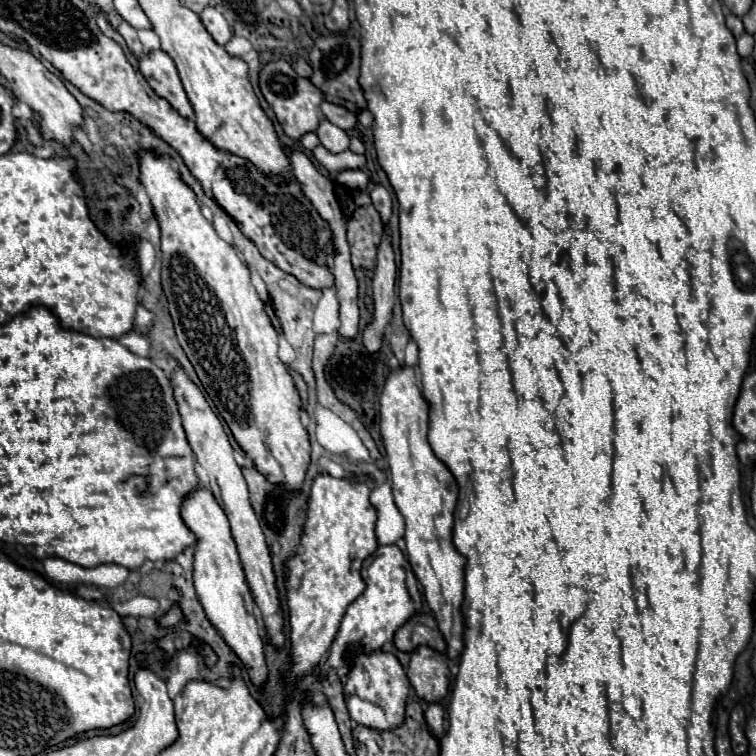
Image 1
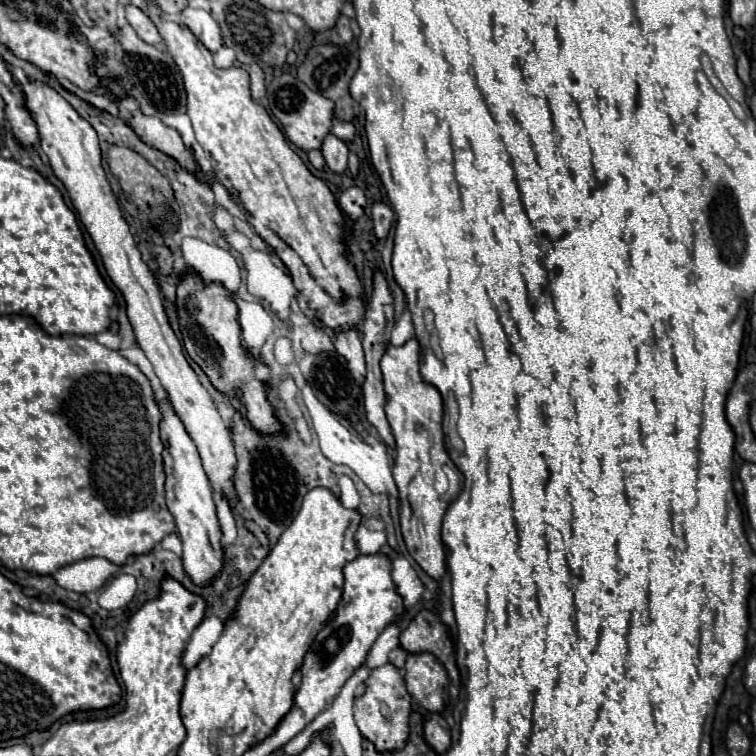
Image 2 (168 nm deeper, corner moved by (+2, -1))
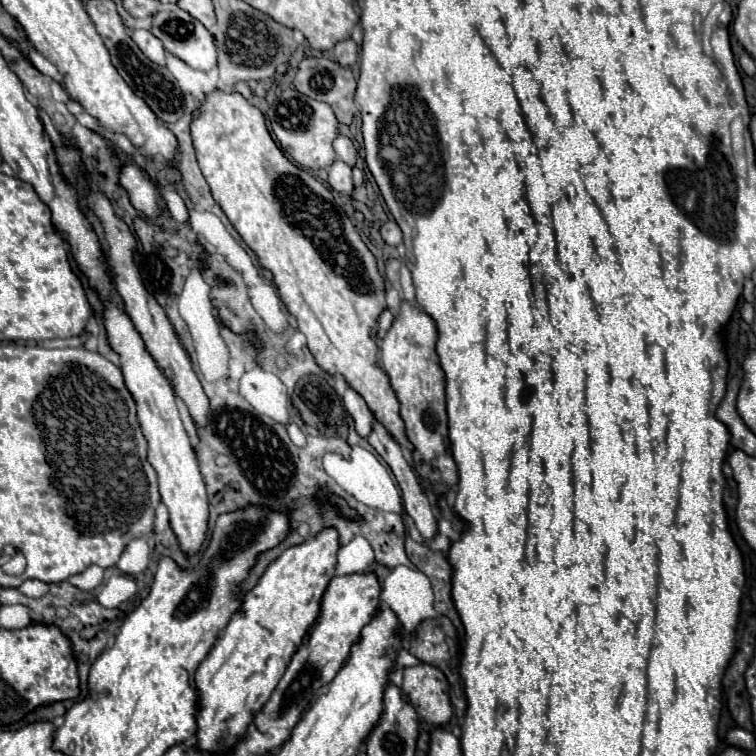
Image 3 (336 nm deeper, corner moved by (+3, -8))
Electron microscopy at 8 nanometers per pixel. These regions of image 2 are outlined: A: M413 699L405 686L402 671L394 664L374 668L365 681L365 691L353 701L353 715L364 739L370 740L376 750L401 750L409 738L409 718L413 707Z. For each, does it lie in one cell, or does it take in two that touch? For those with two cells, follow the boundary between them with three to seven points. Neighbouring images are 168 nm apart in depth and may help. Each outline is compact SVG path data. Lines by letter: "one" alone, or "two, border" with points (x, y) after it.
A: one

